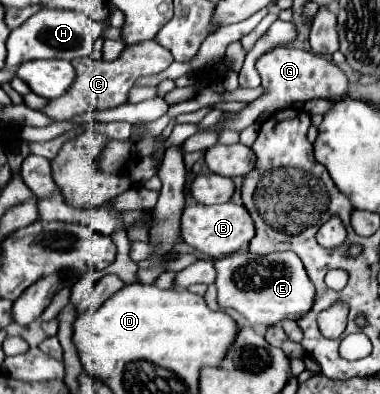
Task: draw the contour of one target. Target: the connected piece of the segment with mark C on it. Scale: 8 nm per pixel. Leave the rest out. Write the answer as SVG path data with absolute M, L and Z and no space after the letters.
M137 42L137 46L127 46L119 58L107 62L107 60L93 60L93 58L75 58L71 64L77 70L77 80L69 88L67 94L61 98L49 100L41 112L51 118L53 122L71 120L73 116L91 112L91 110L109 110L117 108L121 104L127 104L129 90L141 76L153 76L167 69L174 61L169 50L159 46L157 42Z

